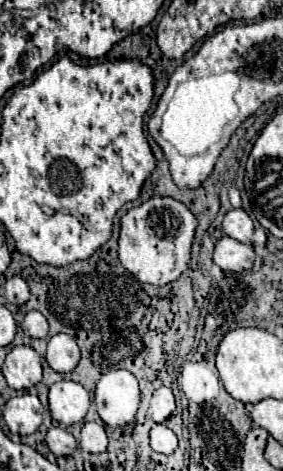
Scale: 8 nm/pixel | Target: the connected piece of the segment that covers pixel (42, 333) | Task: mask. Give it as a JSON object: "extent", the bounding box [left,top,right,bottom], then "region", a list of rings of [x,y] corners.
{"extent":[22,311,48,337],"region":[[[28,311],[22,321],[24,335],[28,337],[46,337],[48,335],[48,321],[40,311]]]}

